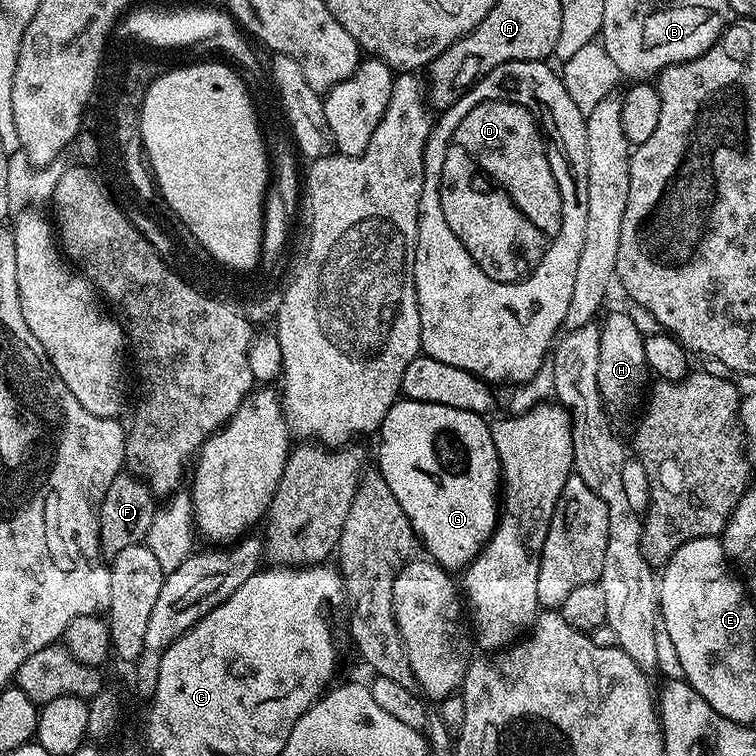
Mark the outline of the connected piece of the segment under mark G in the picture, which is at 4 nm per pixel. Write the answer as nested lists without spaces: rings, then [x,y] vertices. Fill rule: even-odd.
[[[400,398],[390,406],[380,424],[379,436],[378,471],[386,486],[390,486],[394,498],[398,498],[398,506],[406,510],[412,531],[422,541],[422,548],[424,544],[429,552],[425,553],[445,570],[467,568],[491,540],[498,523],[498,489],[502,484],[502,473],[489,421],[478,412]]]

